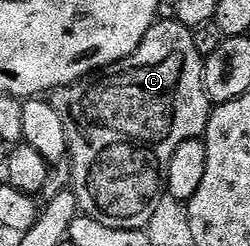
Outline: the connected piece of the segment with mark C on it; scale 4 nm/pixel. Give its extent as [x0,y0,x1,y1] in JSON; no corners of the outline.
[50,20,213,230]

